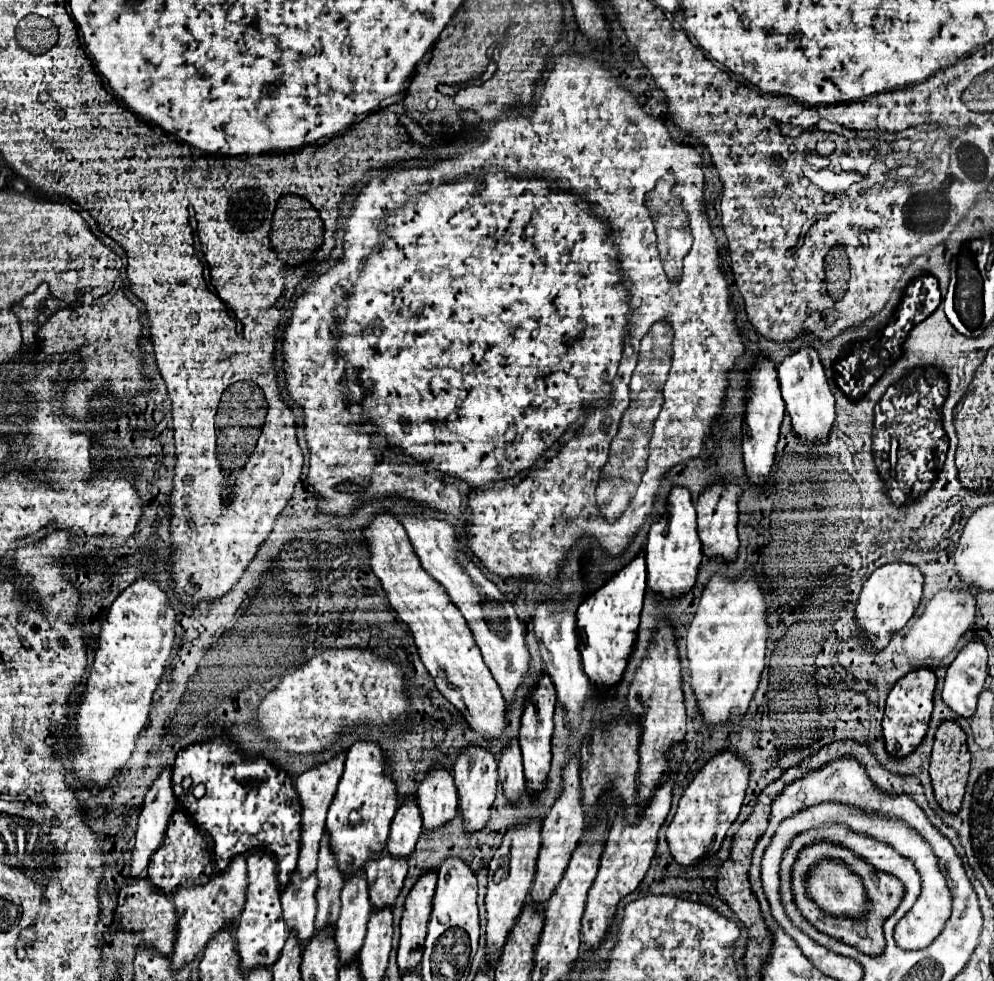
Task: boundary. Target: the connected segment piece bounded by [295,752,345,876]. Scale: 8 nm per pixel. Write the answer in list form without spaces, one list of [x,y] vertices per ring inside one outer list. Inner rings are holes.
[[[339,752],[331,760],[319,764],[315,768],[305,770],[295,780],[295,790],[297,790],[301,806],[303,806],[303,812],[301,812],[301,852],[299,852],[297,868],[301,868],[301,872],[305,872],[305,876],[309,876],[309,872],[317,870],[319,840],[321,840],[321,834],[325,830],[325,816],[329,810],[329,804],[337,792],[337,784],[339,784],[341,774],[343,774],[343,764],[345,764],[345,752]]]

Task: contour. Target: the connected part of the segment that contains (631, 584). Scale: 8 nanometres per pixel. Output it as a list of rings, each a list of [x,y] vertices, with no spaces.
[[[639,552],[621,570],[611,574],[603,586],[589,592],[577,610],[577,634],[581,644],[583,668],[591,682],[599,686],[613,686],[621,680],[629,652],[633,650],[633,640],[639,624],[639,612],[643,608],[643,596],[647,588],[645,556]]]

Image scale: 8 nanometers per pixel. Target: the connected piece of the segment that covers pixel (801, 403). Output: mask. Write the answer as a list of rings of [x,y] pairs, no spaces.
[[[801,346],[779,364],[779,384],[785,408],[791,416],[795,432],[805,442],[825,442],[835,420],[835,398],[825,376],[819,352],[813,346]]]

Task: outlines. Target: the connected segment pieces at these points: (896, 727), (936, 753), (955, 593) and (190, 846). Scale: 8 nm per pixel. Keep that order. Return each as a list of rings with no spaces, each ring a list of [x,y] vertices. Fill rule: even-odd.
[[[917,668],[905,674],[901,680],[895,682],[893,690],[887,698],[885,718],[883,718],[883,736],[885,736],[885,748],[889,754],[903,758],[923,740],[927,732],[927,724],[933,710],[933,692],[935,692],[937,676],[931,668]]]
[[[945,720],[935,734],[929,774],[933,780],[935,798],[937,798],[939,806],[947,812],[957,812],[961,808],[961,800],[963,800],[965,784],[967,784],[967,774],[969,774],[969,760],[971,760],[971,754],[965,744],[965,732],[957,724],[957,720]]]
[[[943,588],[939,590],[927,604],[925,612],[919,616],[919,620],[911,626],[911,630],[905,636],[905,652],[909,656],[911,662],[917,660],[939,660],[945,658],[955,644],[959,642],[959,638],[969,630],[969,626],[973,624],[973,616],[975,616],[975,594],[973,590],[951,590],[951,588]]]
[[[177,808],[173,812],[165,832],[165,840],[161,848],[153,854],[147,874],[151,882],[165,894],[181,884],[203,884],[213,874],[213,854],[209,848],[209,838],[195,826],[191,816],[183,808]]]

